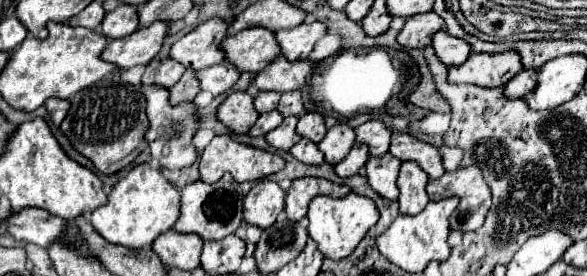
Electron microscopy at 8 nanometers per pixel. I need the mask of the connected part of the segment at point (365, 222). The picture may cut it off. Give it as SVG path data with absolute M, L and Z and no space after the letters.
M349 192L343 198L331 198L331 196L313 198L309 204L307 218L309 218L309 236L317 242L319 252L331 260L341 260L349 256L363 240L367 230L377 224L379 210L373 200L359 196L355 192Z

